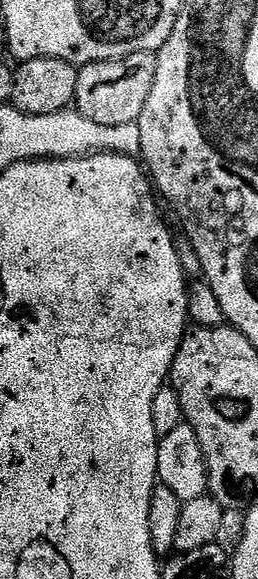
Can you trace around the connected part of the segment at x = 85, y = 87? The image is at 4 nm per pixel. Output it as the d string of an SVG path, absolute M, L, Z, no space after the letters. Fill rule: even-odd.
M152 52L127 54L118 60L104 60L80 65L73 98L76 111L103 126L123 126L134 123L141 116L155 82L157 57Z

